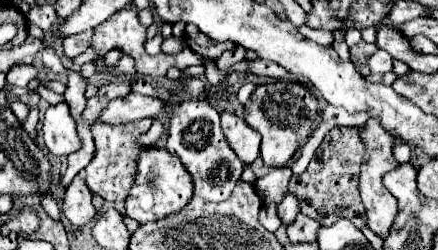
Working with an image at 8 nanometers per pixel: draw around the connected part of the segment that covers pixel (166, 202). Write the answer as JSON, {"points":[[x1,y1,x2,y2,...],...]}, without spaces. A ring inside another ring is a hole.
{"points":[[147,146,139,152,135,180,133,180,133,186,125,200,127,216,137,220,139,224,153,222,153,220,179,212,183,206,189,204,191,198,193,198,193,178,177,156,173,156,165,148,157,148,157,146]]}

